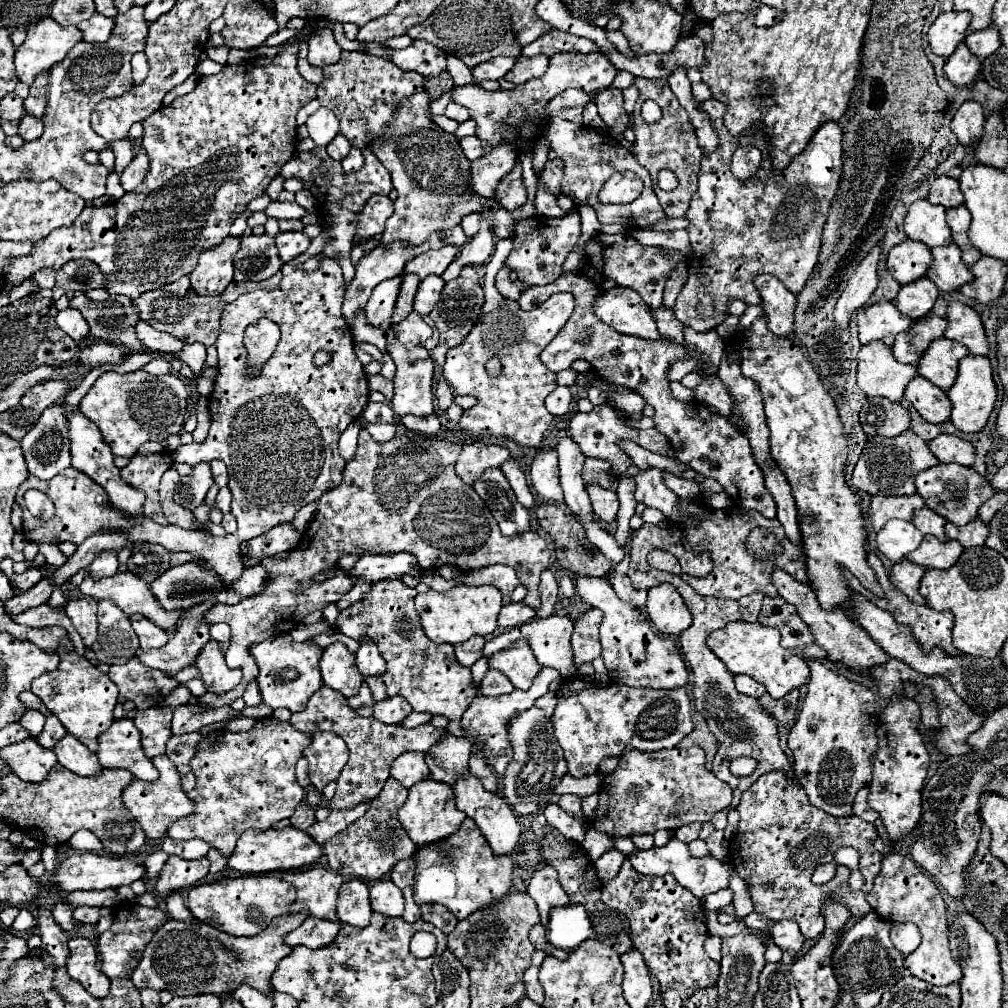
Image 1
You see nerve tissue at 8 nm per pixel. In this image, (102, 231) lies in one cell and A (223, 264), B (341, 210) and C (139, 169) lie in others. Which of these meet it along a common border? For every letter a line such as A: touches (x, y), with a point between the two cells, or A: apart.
A: touches (206, 250)
B: touches (286, 162)
C: touches (147, 170)

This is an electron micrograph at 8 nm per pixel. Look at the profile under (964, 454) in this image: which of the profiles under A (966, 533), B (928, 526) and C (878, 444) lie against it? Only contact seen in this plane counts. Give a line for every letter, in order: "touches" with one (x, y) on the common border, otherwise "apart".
A: apart
B: apart
C: touches (932, 452)

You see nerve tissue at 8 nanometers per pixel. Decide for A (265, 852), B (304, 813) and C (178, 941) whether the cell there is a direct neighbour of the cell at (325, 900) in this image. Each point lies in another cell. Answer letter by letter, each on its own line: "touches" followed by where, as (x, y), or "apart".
A: touches (289, 869)
B: apart
C: touches (299, 912)

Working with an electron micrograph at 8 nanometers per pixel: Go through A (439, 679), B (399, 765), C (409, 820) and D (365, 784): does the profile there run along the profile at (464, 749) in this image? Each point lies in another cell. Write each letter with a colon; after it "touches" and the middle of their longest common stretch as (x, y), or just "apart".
A: touches (456, 735)
B: touches (427, 765)
C: touches (441, 781)
D: touches (435, 744)

